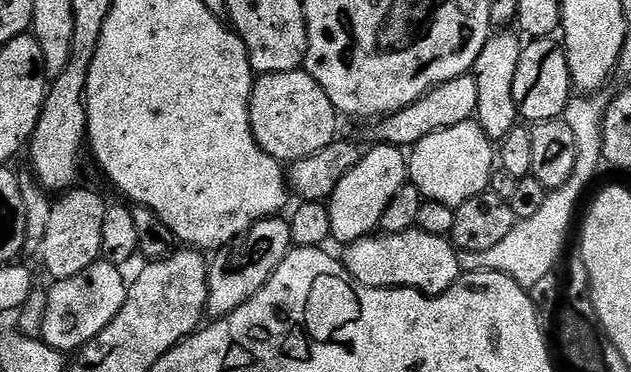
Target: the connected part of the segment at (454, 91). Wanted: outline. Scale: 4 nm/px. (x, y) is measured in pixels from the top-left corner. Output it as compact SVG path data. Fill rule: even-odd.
M471 74L458 76L444 84L430 88L417 102L405 106L405 110L384 116L378 121L380 144L393 144L404 150L410 149L421 138L429 138L437 130L449 130L449 126L461 126L461 122L472 119L477 108L477 82Z

